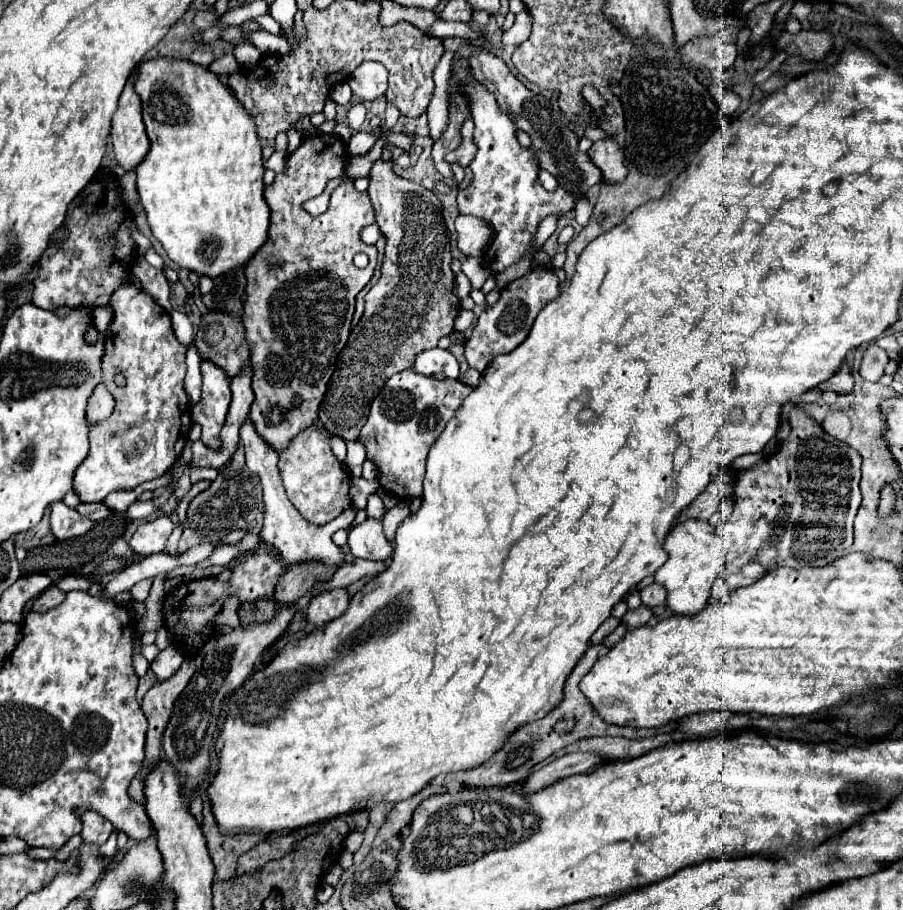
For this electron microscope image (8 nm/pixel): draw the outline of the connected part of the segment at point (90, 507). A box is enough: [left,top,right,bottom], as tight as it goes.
[75,502,111,522]

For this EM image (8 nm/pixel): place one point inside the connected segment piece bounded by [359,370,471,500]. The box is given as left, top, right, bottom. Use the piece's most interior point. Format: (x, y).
(405, 420)

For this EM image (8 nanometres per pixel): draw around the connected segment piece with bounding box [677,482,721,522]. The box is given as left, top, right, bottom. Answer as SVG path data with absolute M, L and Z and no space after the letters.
M711 482L711 484L707 486L707 490L705 490L701 496L697 496L697 500L691 502L691 504L679 514L677 522L687 522L687 520L691 520L691 518L709 520L709 518L717 512L719 502L721 502L721 492L719 492L717 484Z

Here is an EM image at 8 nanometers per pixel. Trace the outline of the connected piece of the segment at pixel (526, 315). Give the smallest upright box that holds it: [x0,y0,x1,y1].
[465,268,559,372]

